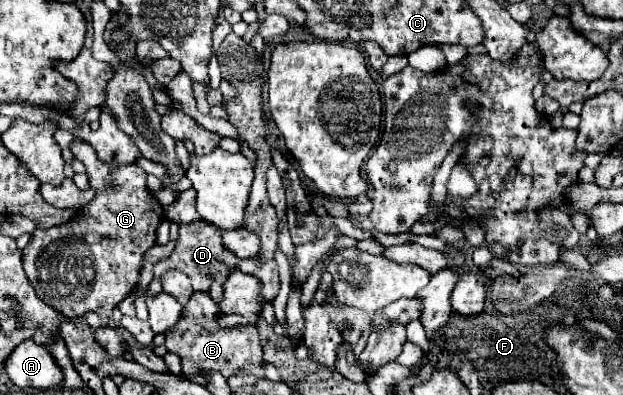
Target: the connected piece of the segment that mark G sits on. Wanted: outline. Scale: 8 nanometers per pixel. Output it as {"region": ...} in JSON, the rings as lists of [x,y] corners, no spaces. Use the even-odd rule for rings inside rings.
{"region":[[[80,139],[70,143],[70,151],[84,163],[90,185],[98,193],[74,213],[70,223],[32,233],[32,241],[24,247],[24,271],[36,295],[60,315],[82,317],[88,311],[96,311],[102,317],[110,317],[112,309],[134,293],[144,253],[156,245],[156,229],[164,209],[148,191],[146,173],[138,165],[110,169]],[[110,183],[114,189],[108,189]]]}

